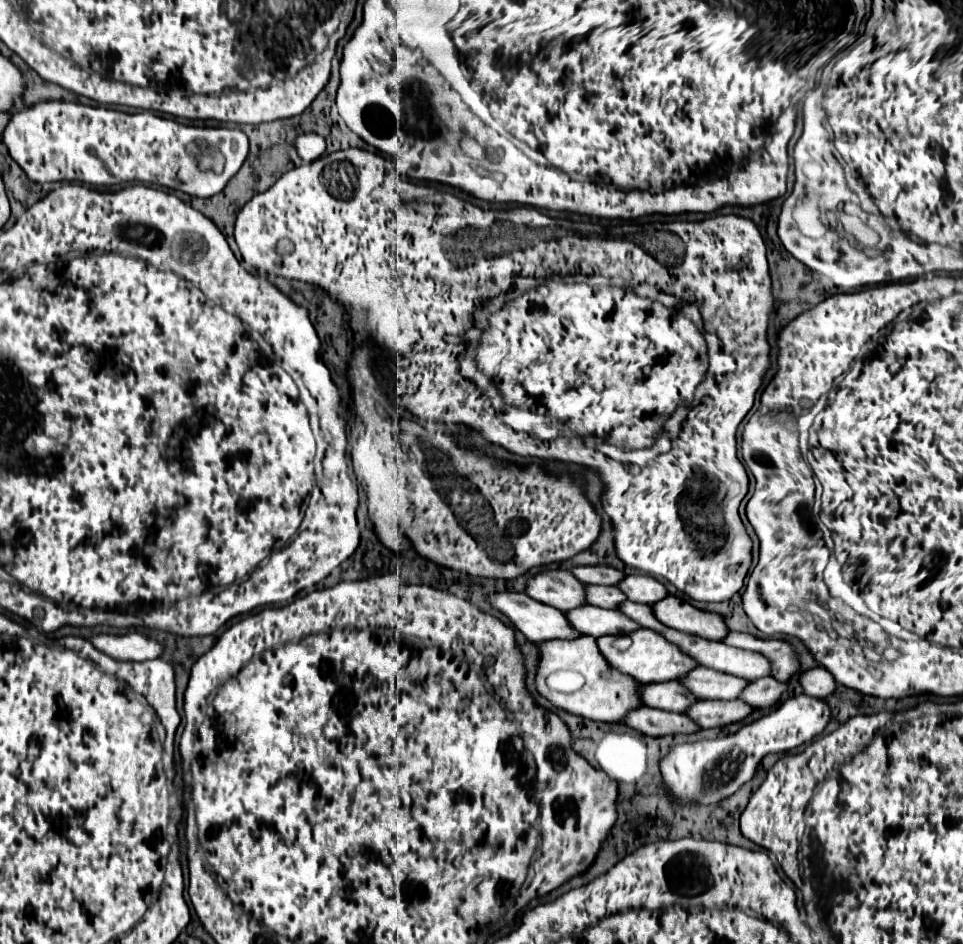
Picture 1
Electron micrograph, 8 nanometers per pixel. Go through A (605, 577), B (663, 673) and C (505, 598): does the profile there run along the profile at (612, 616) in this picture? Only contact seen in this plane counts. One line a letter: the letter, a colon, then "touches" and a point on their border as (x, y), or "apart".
A: apart
B: touches (618, 635)
C: touches (570, 624)

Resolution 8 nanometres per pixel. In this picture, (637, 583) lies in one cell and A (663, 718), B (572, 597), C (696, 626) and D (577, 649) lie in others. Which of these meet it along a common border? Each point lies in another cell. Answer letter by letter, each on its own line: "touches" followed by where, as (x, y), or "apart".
A: apart
B: apart
C: touches (659, 600)
D: apart

